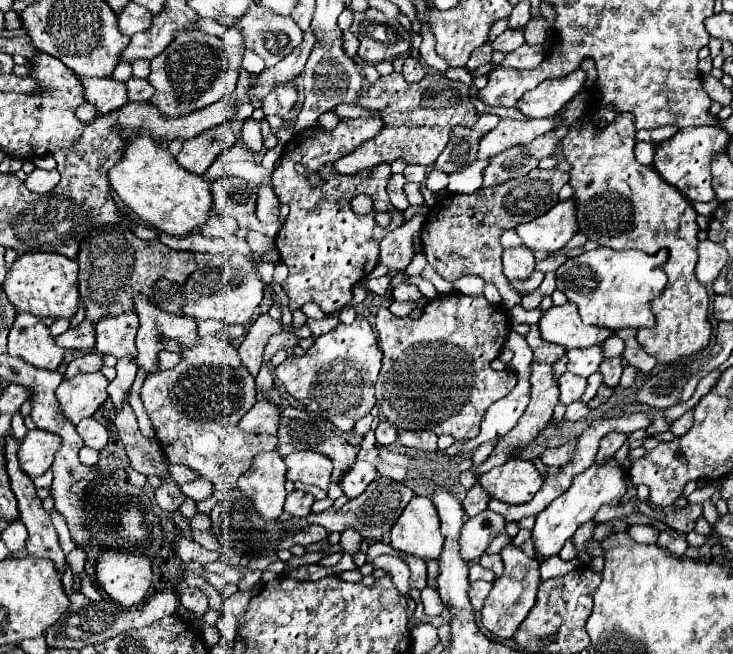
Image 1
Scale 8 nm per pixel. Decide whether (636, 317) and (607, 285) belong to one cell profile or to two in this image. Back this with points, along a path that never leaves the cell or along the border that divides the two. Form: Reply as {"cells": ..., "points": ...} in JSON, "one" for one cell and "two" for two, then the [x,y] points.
{"cells":"one","points":[[622,302]]}

